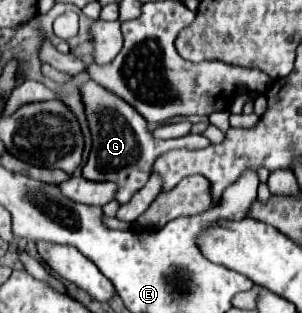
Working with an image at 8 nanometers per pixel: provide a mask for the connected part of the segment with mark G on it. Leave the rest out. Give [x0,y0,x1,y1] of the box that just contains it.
[79,79,209,205]

